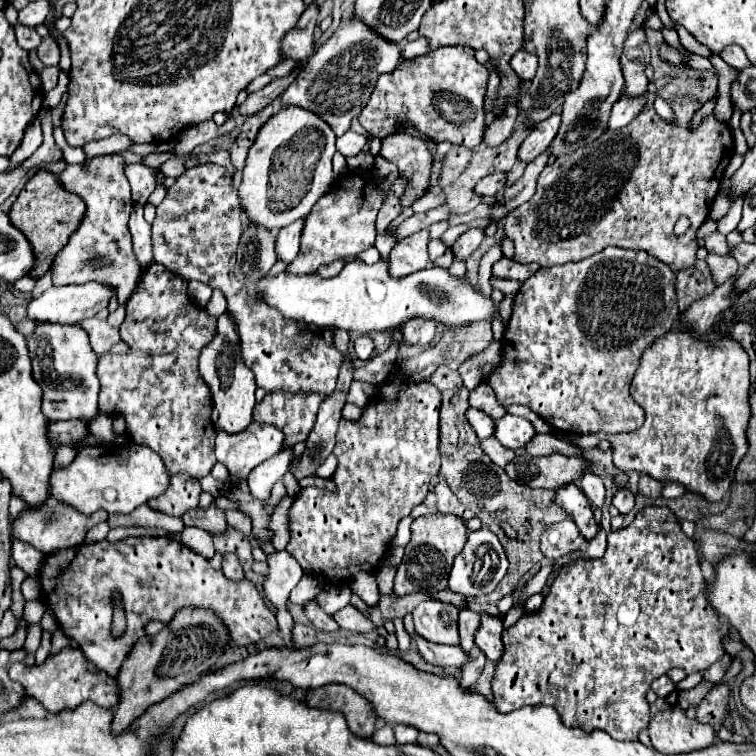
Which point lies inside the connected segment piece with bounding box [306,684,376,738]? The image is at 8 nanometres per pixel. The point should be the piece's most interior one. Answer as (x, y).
(362, 721)

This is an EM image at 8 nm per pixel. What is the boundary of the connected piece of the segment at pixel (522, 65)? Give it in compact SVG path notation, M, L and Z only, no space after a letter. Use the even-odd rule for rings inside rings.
M524 48L520 52L514 54L514 58L510 60L510 66L516 70L516 74L522 78L522 80L532 80L532 76L536 74L536 68L538 68L538 60L536 60L536 54L532 52L526 52Z

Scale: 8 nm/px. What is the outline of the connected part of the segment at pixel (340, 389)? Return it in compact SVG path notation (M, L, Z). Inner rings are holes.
M344 358L340 366L340 374L336 380L336 392L332 396L326 396L320 404L316 424L308 436L310 442L306 442L306 452L302 458L292 466L296 478L304 478L316 472L316 468L332 454L334 450L334 440L336 440L336 428L340 422L340 410L346 402L346 394L352 382L352 360Z

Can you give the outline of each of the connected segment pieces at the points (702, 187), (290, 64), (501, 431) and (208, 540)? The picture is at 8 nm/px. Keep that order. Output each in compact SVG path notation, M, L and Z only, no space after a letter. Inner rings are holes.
M648 94L648 102L644 106L644 110L638 114L636 120L632 120L632 124L624 126L622 130L608 130L604 136L600 136L600 140L594 140L592 144L586 144L584 148L568 154L568 156L560 156L556 158L548 168L544 168L544 172L540 174L538 178L538 190L536 194L524 202L520 208L514 208L508 218L506 218L506 224L504 224L504 232L514 240L516 244L516 254L514 258L522 264L530 264L530 262L536 262L540 266L558 266L558 264L566 264L566 262L578 262L578 260L584 260L584 258L590 258L592 254L604 250L606 246L618 246L618 248L636 248L636 250L646 250L650 256L662 260L664 264L668 264L672 268L672 272L680 272L684 268L690 268L694 262L696 262L696 252L698 252L698 242L696 242L696 230L700 228L700 224L708 218L708 208L712 206L712 200L716 198L718 190L720 190L720 180L724 176L724 168L728 166L732 154L734 154L734 136L732 136L732 130L726 122L720 122L716 120L714 114L706 116L700 126L696 130L690 130L690 120L692 116L702 108L702 102L698 98L690 98L690 96L676 96L672 106L680 106L680 122L666 122L662 120L656 110L654 110L654 94ZM680 216L688 216L692 226L686 234L678 236L674 234L674 224Z
M284 60L284 64L278 64L276 68L268 70L270 76L276 76L276 78L282 78L282 76L288 76L292 74L292 68L296 68L298 64L302 64L304 60Z
M504 414L494 428L494 436L498 438L498 442L512 450L524 448L534 434L536 434L534 426L526 418L512 416L512 414Z
M184 528L184 532L180 534L180 540L188 548L192 548L196 554L200 554L200 556L204 556L208 560L216 554L214 544L212 544L212 536L206 530L200 530L200 528Z

